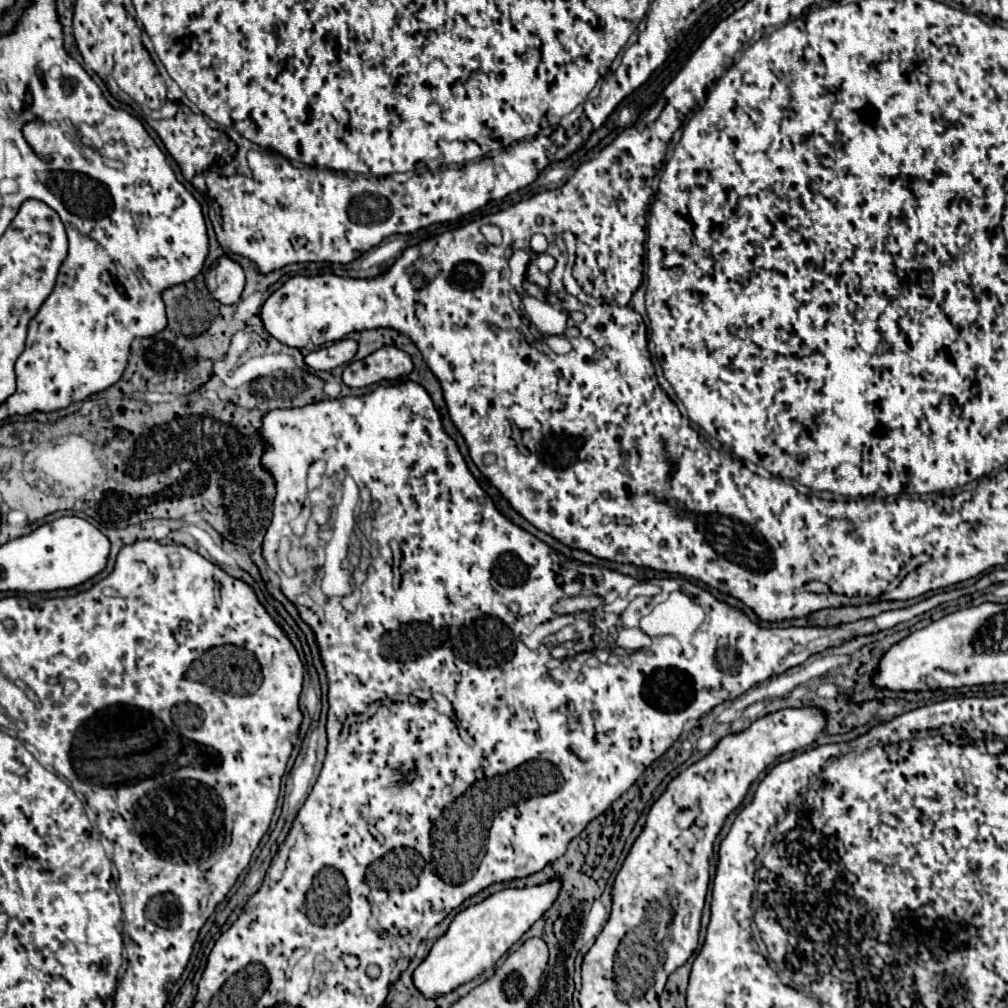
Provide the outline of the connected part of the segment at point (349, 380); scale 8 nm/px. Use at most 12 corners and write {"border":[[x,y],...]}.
{"border":[[380,347],[344,369],[348,387],[406,379],[406,351]]}

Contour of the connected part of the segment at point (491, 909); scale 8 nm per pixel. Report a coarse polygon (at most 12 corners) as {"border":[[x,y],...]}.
{"border":[[560,883],[504,889],[452,919],[414,969],[436,999],[494,967]]}

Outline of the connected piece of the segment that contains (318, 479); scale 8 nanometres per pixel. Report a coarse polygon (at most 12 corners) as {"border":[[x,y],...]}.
{"border":[[316,461],[308,471],[310,489],[321,485],[326,462]]}

